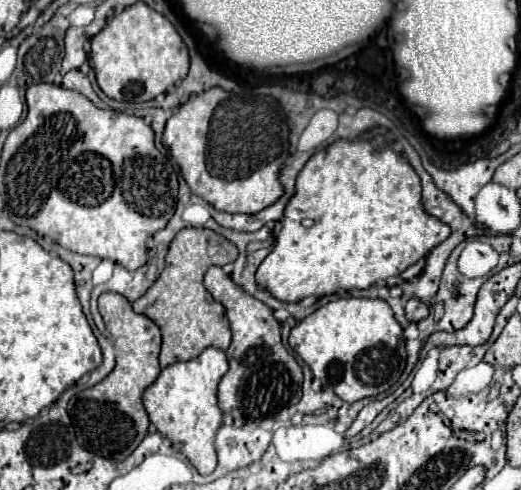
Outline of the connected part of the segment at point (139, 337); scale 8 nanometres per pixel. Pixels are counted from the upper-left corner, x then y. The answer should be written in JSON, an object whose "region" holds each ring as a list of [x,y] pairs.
{"region":[[[101,293],[99,313],[115,347],[117,363],[115,369],[101,383],[71,397],[69,415],[75,427],[77,441],[83,449],[113,461],[123,461],[147,435],[149,417],[141,403],[141,395],[161,373],[157,361],[161,331],[151,319],[135,313],[131,309],[131,303],[125,301],[125,297],[121,297],[119,293]]]}

